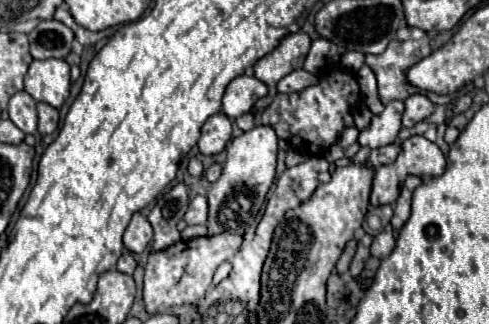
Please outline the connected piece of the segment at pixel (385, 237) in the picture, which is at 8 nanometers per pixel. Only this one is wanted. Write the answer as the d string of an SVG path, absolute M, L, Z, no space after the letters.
M389 228L381 230L375 238L373 238L373 244L371 244L371 254L377 256L377 258L385 258L391 254L391 250L395 248L395 238L393 238L393 232Z

